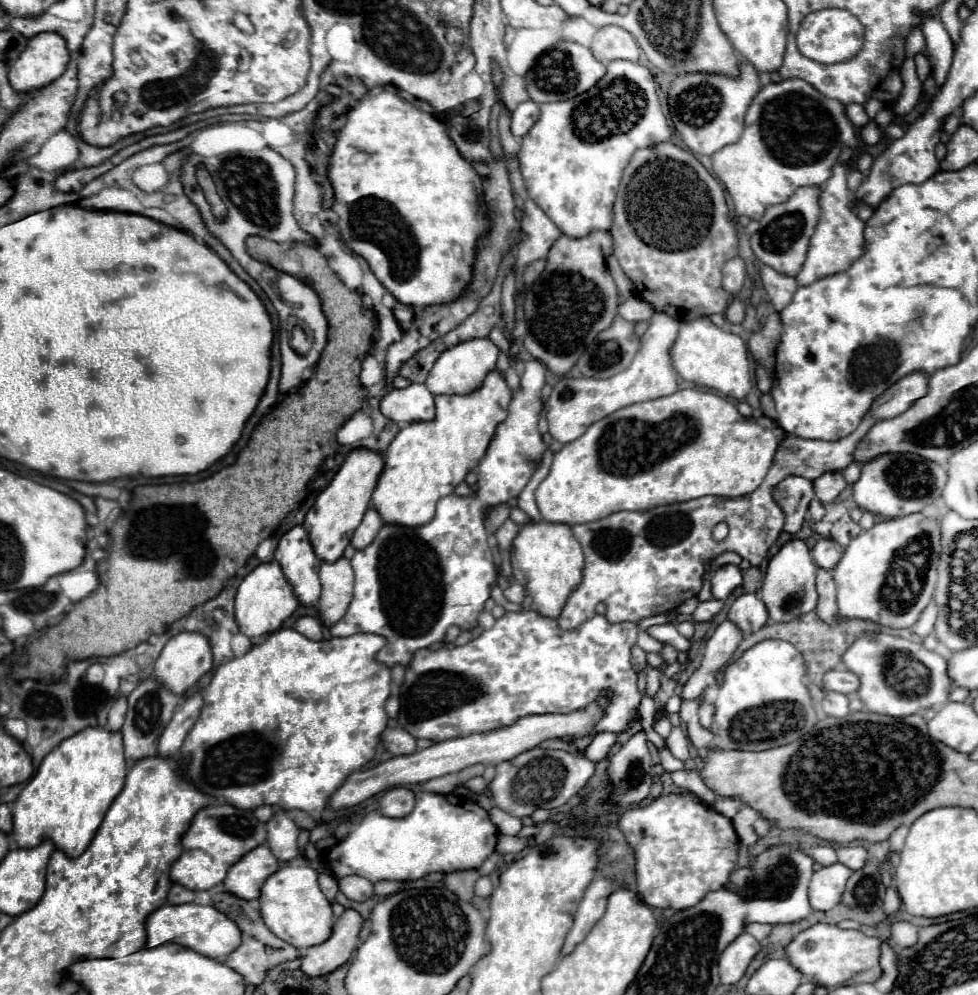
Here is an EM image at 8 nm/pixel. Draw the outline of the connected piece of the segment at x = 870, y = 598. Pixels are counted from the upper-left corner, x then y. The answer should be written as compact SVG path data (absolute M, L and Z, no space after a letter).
M923 513L875 523L847 545L833 569L841 617L869 619L885 627L913 627L933 599L941 555L941 525Z

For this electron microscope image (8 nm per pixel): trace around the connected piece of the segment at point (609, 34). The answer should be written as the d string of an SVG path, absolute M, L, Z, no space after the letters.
M615 25L597 29L589 49L601 63L609 63L613 59L627 59L627 61L639 59L639 45L633 39L633 35Z

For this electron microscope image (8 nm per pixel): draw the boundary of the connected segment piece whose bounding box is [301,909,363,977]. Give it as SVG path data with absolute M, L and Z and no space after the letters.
M345 911L333 925L331 937L321 945L309 947L307 955L301 959L301 971L309 977L327 975L341 967L357 947L359 931L363 927L363 917L357 911Z

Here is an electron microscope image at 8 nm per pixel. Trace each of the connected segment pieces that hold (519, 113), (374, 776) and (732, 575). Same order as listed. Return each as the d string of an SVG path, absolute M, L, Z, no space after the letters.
M535 101L519 103L519 107L511 115L511 133L515 137L523 137L537 121L537 117L539 117L539 105Z
M611 691L601 693L595 701L591 701L587 707L579 711L571 711L567 715L559 713L547 713L547 715L525 715L523 719L517 719L515 723L499 729L491 729L485 733L475 733L467 737L457 737L457 739L447 739L441 743L433 743L427 749L415 751L411 755L401 755L401 757L391 757L383 763L379 763L373 769L367 771L355 771L347 777L347 781L341 785L341 789L335 791L335 795L329 799L331 807L353 807L359 805L361 801L373 797L379 791L399 787L399 785L411 785L411 783L423 783L441 775L457 773L469 765L475 763L485 763L485 765L497 765L507 759L515 759L515 755L521 755L523 751L529 751L537 745L541 745L547 739L561 739L567 743L573 743L577 739L583 739L593 733L595 723L605 715L607 703L609 703Z
M723 565L713 573L711 593L715 599L725 601L735 587L741 585L741 571L737 565Z

